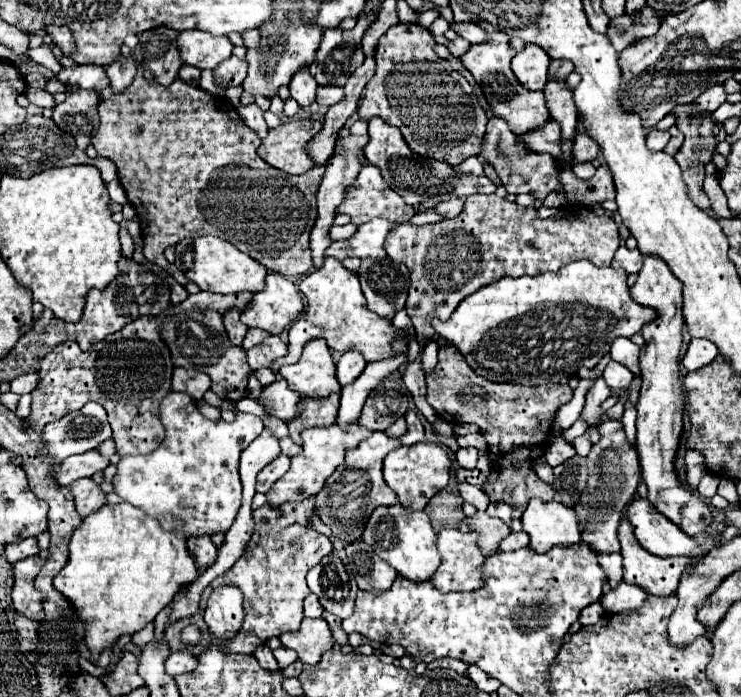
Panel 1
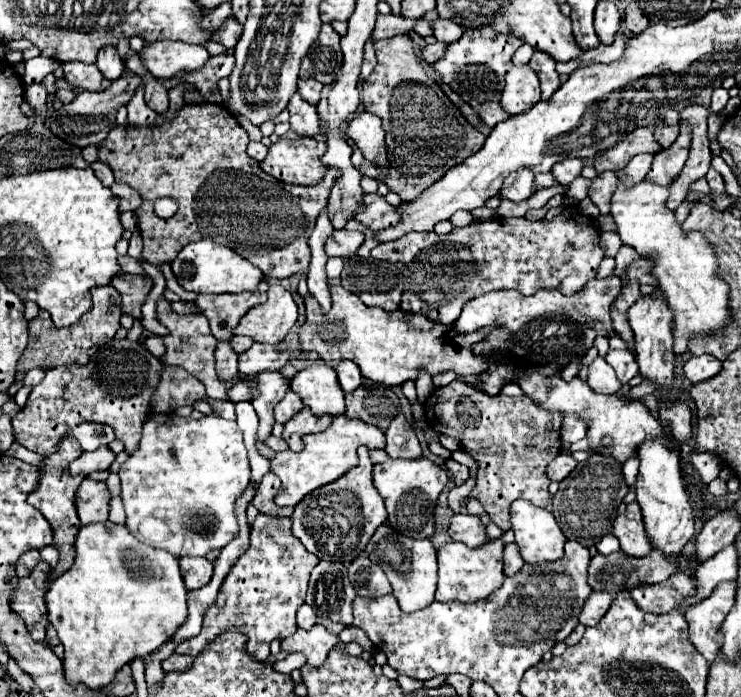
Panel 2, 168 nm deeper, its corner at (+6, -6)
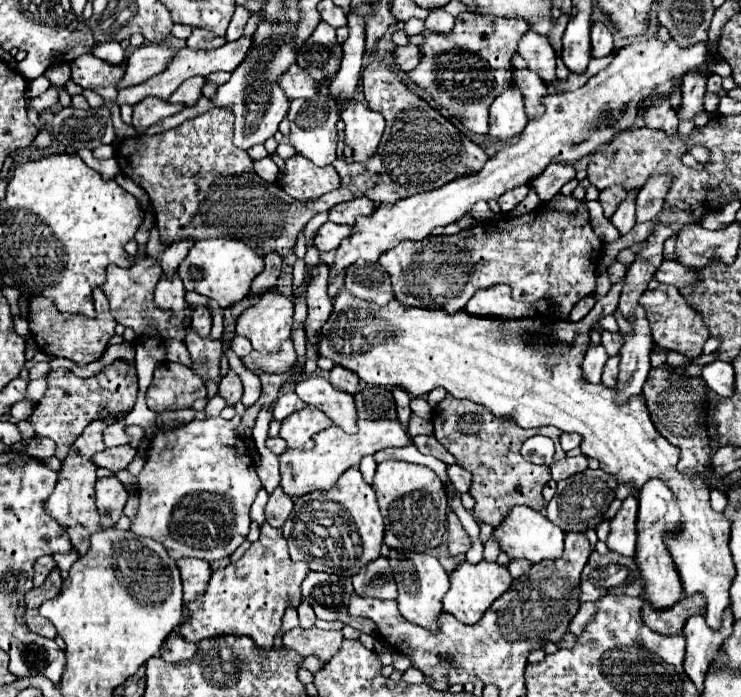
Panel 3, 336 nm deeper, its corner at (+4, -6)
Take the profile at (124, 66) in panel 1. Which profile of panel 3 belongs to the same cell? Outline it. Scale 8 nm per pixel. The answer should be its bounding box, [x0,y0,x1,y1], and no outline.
[91,41,125,65]

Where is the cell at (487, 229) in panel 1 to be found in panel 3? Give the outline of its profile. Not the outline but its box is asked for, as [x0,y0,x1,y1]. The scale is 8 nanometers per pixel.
[379,203,603,321]

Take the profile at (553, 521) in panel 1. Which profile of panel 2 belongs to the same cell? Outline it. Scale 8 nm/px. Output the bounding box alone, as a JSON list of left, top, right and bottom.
[511,499,567,563]

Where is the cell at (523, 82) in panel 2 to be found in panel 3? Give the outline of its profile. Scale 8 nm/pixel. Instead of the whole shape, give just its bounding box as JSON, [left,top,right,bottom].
[489,87,527,143]

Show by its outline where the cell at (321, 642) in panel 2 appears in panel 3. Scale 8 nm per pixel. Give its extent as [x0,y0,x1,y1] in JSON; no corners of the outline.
[283,627,343,661]

